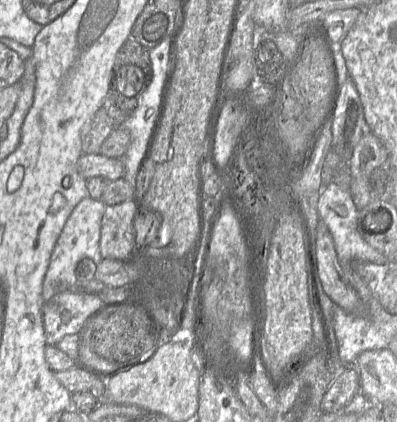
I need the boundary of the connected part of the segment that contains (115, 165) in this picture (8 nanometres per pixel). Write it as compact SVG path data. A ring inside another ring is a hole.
M82 154L77 163L79 174L86 180L92 177L102 177L109 182L124 178L125 167L123 159L108 158L98 154Z

